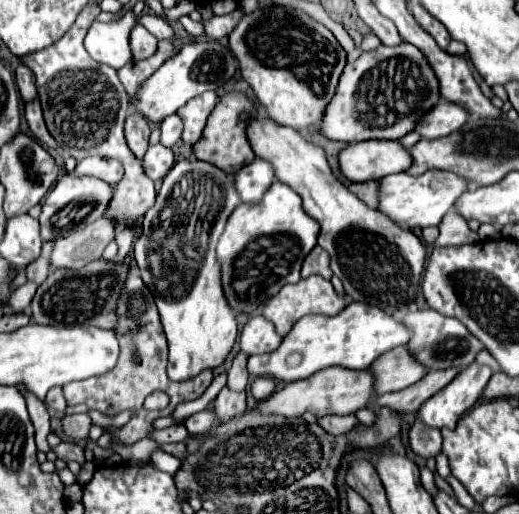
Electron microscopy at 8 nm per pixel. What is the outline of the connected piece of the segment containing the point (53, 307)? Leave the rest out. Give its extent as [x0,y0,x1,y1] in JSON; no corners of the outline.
[26,242,128,330]

